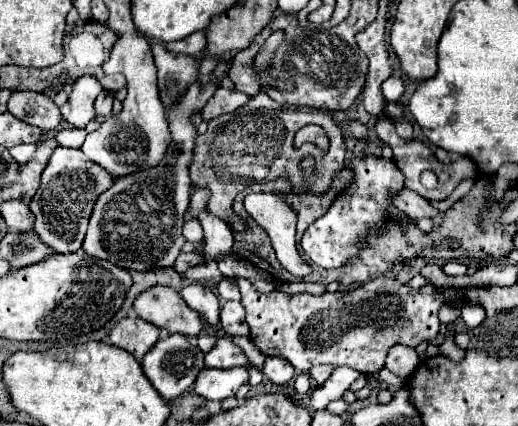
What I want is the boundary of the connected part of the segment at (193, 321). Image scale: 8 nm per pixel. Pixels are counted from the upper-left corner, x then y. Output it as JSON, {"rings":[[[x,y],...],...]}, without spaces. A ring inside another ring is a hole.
{"rings":[[[155,286],[143,292],[133,308],[143,320],[157,328],[165,328],[169,334],[197,336],[203,328],[201,316],[185,304],[179,292],[167,286]]]}

